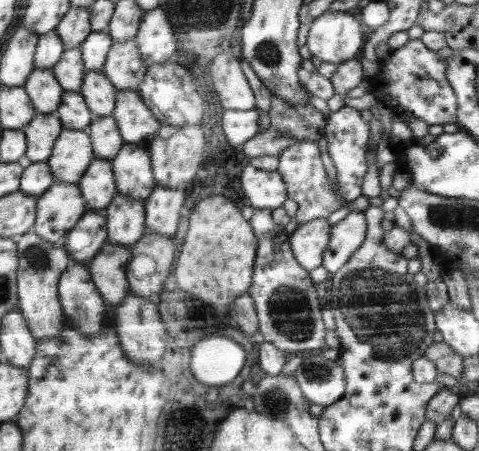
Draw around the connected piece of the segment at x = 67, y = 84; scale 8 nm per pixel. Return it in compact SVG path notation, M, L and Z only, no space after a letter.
M80 48L65 49L59 62L52 66L58 83L64 90L80 92L84 79L84 62Z

